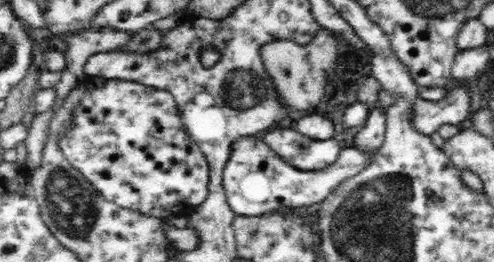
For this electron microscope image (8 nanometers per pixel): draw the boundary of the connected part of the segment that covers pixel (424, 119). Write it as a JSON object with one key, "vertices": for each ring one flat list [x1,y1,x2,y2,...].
{"vertices":[[453,82,453,87,440,101,417,97,410,103,411,128,430,136,445,123,458,125,472,115,472,101,467,84]]}

